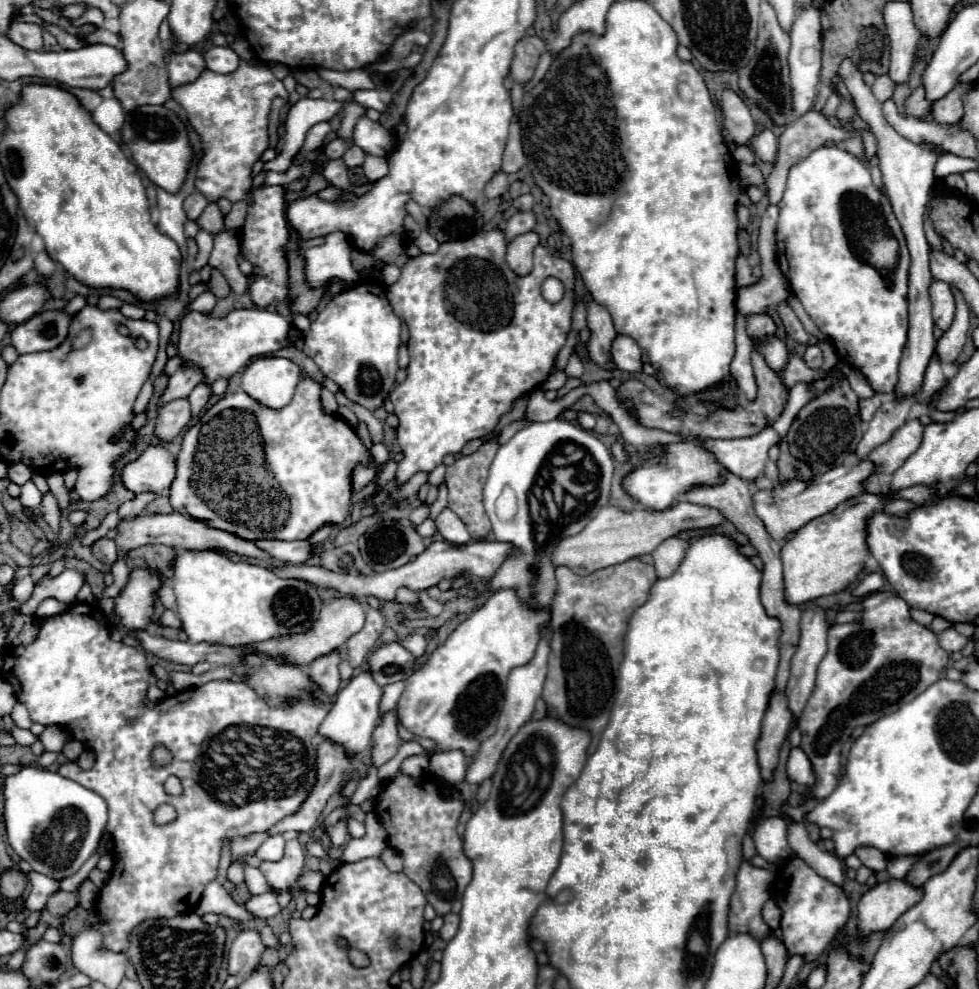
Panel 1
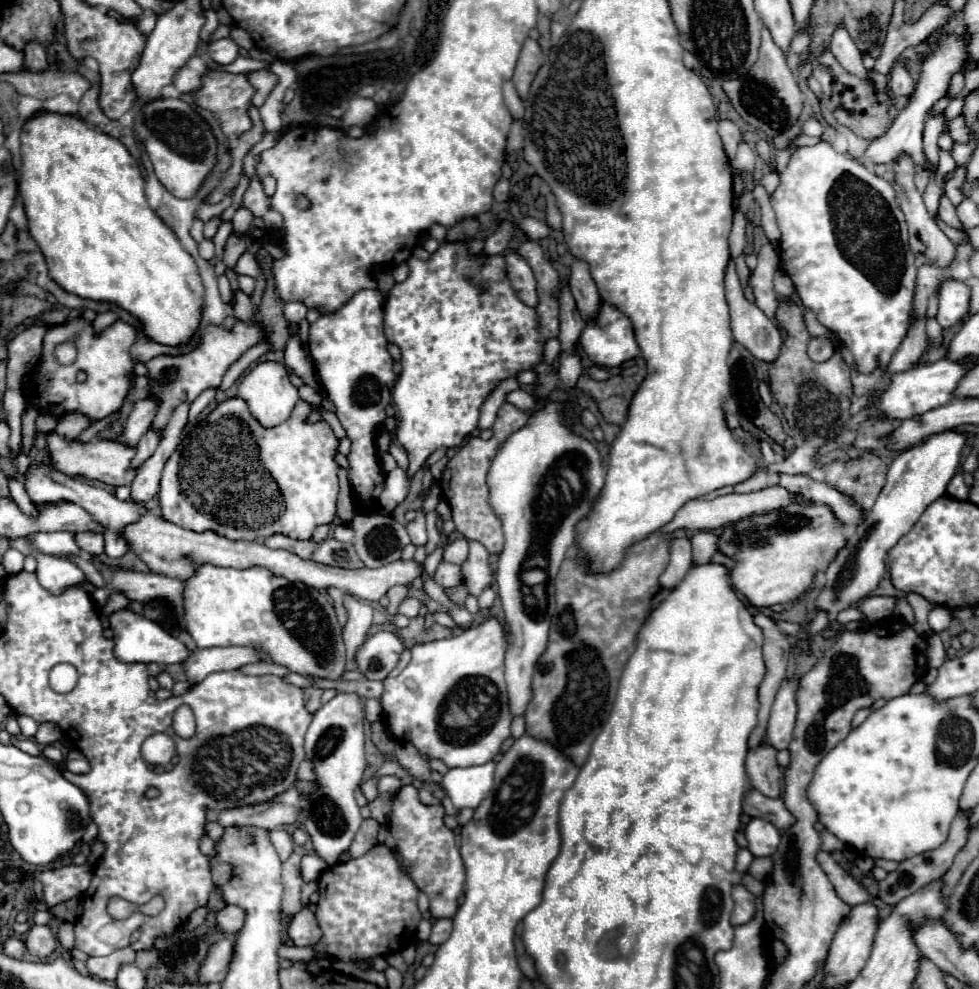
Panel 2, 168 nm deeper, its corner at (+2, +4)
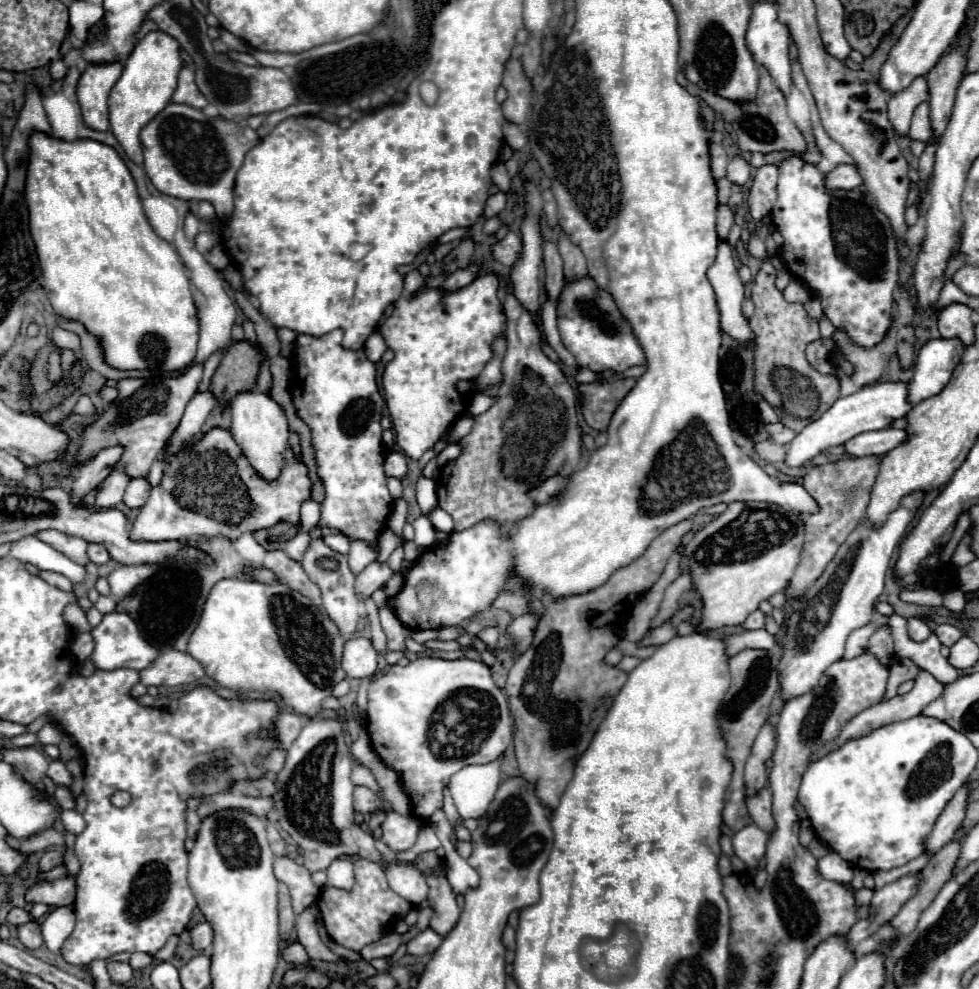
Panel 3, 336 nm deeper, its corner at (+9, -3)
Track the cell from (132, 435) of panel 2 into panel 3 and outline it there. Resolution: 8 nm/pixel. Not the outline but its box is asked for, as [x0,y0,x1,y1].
[72,444,124,504]

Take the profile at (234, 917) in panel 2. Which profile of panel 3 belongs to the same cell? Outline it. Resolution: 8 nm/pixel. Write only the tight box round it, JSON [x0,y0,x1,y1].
[192,922,214,950]

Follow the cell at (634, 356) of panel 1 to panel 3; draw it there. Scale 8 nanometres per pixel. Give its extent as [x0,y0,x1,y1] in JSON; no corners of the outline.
[556,278,644,372]

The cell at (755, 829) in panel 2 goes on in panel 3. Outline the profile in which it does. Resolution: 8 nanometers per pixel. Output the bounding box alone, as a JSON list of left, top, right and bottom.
[732,824,768,866]

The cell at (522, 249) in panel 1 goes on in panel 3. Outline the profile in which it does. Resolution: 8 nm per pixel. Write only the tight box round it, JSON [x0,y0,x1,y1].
[438,294,582,538]

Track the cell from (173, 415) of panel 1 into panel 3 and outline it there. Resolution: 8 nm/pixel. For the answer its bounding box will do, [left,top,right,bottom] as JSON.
[94,468,132,508]

